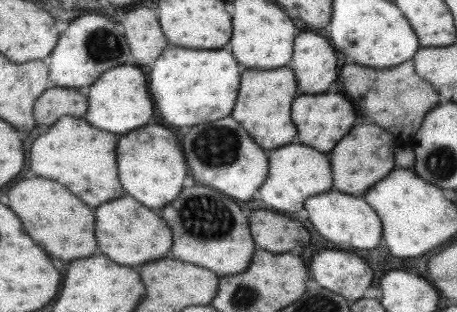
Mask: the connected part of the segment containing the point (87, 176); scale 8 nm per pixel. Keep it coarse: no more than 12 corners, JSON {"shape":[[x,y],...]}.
{"shape":[[61,116],[31,171],[85,205],[123,195],[113,133]]}

